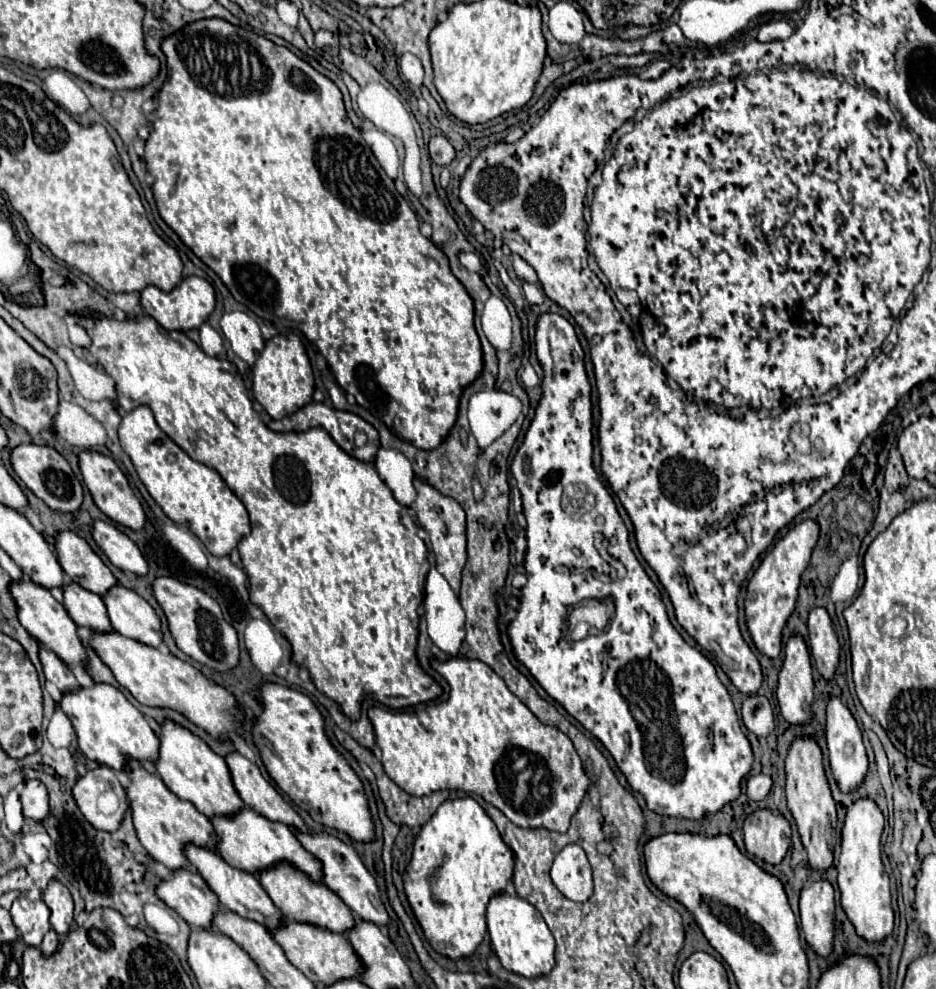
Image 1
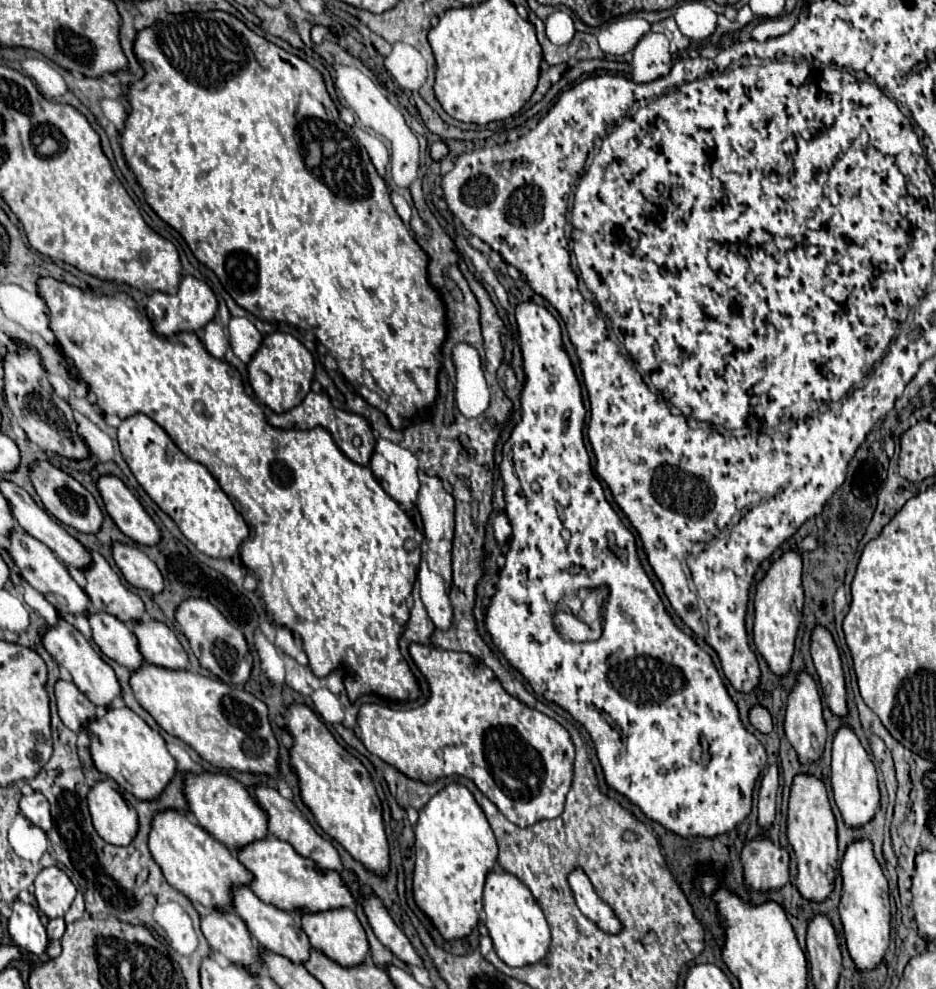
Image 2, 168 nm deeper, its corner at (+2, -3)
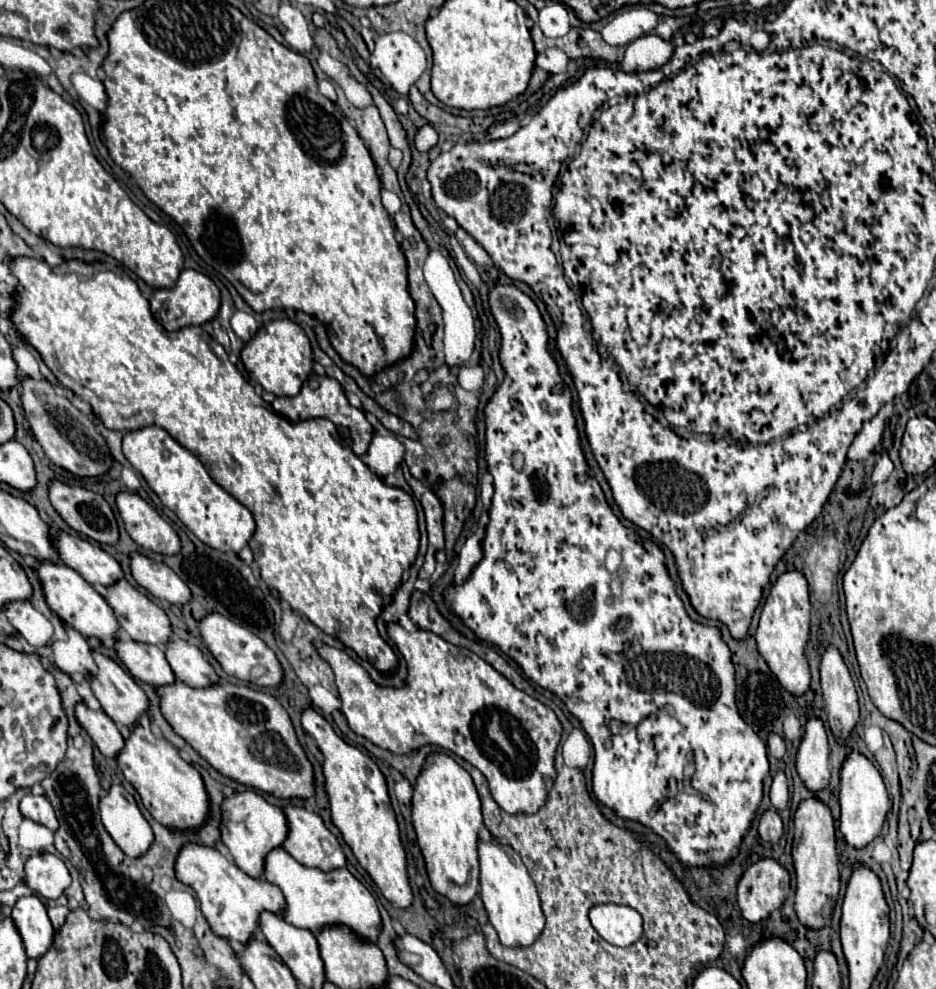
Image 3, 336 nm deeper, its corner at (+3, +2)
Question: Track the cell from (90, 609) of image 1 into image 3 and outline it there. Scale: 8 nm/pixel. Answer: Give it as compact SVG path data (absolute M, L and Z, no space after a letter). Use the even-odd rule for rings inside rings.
M128 638L118 640L116 650L118 650L120 660L124 662L124 666L130 670L130 674L136 680L146 682L154 688L178 682L174 670L170 668L170 664L164 656L164 650L160 650L156 646L144 646L144 644L132 642Z

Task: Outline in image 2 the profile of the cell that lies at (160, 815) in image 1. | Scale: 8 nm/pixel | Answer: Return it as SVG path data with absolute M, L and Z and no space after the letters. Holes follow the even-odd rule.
M163 809L155 813L149 831L149 851L155 863L161 867L167 883L185 897L201 903L205 909L229 909L233 885L249 885L253 879L251 873L223 843L219 843L203 827L191 823L187 815L179 813L177 809Z

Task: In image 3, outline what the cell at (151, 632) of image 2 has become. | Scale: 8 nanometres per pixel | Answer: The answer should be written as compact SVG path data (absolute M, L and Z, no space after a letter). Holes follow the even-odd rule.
M176 640L164 652L166 652L166 658L172 670L184 684L192 688L210 688L220 682L220 676L214 672L210 662L204 658L200 648L184 640Z

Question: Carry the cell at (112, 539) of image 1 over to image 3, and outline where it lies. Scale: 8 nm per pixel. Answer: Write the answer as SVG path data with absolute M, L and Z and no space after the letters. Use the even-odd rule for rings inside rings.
M132 554L130 568L132 568L134 580L142 588L146 588L152 596L156 596L158 600L166 600L166 602L178 604L178 606L192 602L190 588L166 564L150 560L142 554Z

